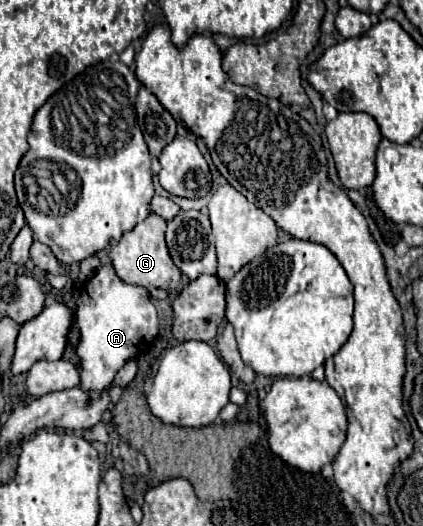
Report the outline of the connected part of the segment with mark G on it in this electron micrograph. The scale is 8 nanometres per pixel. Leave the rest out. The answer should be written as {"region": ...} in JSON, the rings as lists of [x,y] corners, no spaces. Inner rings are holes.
{"region":[[[151,212],[141,224],[137,224],[133,230],[125,232],[121,240],[111,246],[109,258],[113,262],[113,268],[117,276],[135,286],[143,286],[147,290],[151,288],[163,288],[163,290],[177,290],[181,286],[181,272],[175,268],[169,250],[165,246],[165,226],[167,222],[161,216],[155,216]]]}

